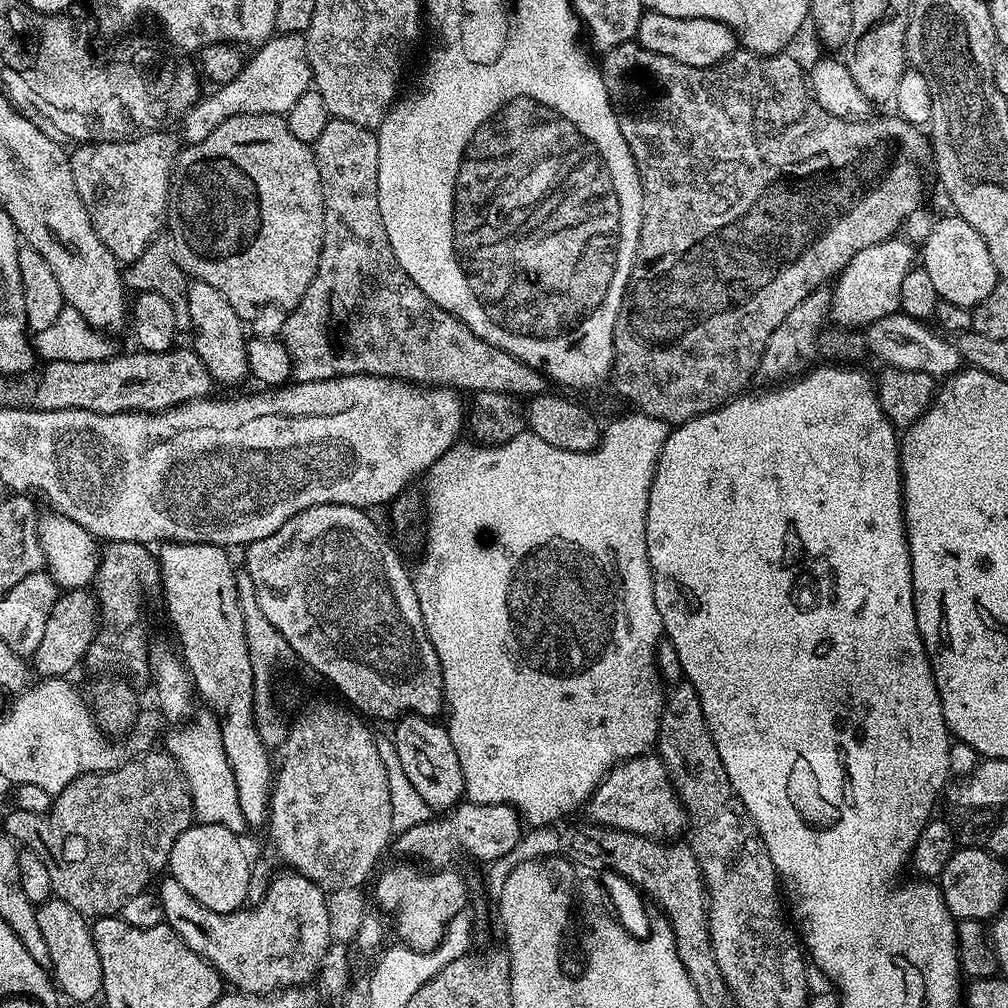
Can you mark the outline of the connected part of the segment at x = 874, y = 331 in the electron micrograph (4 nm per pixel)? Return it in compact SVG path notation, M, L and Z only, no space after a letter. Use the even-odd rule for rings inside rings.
M902 311L886 318L878 318L878 322L867 325L867 351L872 356L874 354L878 359L885 360L883 363L889 368L914 370L922 374L930 374L934 378L956 375L961 371L962 361L955 343L945 338L939 331L931 332L927 326L927 323L904 315Z

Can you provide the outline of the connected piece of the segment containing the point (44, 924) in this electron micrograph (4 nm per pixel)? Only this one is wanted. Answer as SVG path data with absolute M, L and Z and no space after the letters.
M50 899L36 909L38 927L42 929L42 938L46 941L46 950L50 950L50 972L54 977L54 983L61 993L64 992L72 1000L84 1004L101 995L102 992L102 962L98 962L98 950L94 946L94 938L89 921L74 906L70 906L65 900Z

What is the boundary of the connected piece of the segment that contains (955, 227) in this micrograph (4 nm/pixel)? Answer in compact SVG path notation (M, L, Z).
M955 214L944 216L928 232L922 248L922 267L934 282L939 299L969 310L981 304L996 289L998 277L986 242L970 222Z

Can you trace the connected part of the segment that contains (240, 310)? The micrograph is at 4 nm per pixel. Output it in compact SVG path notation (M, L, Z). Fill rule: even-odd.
M283 115L279 116L235 116L210 138L202 138L202 142L187 145L177 155L176 167L172 170L172 185L168 191L168 215L166 217L167 231L172 231L170 243L176 253L176 260L184 272L192 280L210 282L214 290L218 290L234 306L234 310L239 314L240 319L248 322L259 308L264 308L267 304L277 304L283 310L291 310L306 294L314 274L318 270L318 262L322 254L324 245L324 195L322 194L322 182L318 174L318 162L316 161L315 151L306 142L298 142L294 134L290 134L290 126Z

